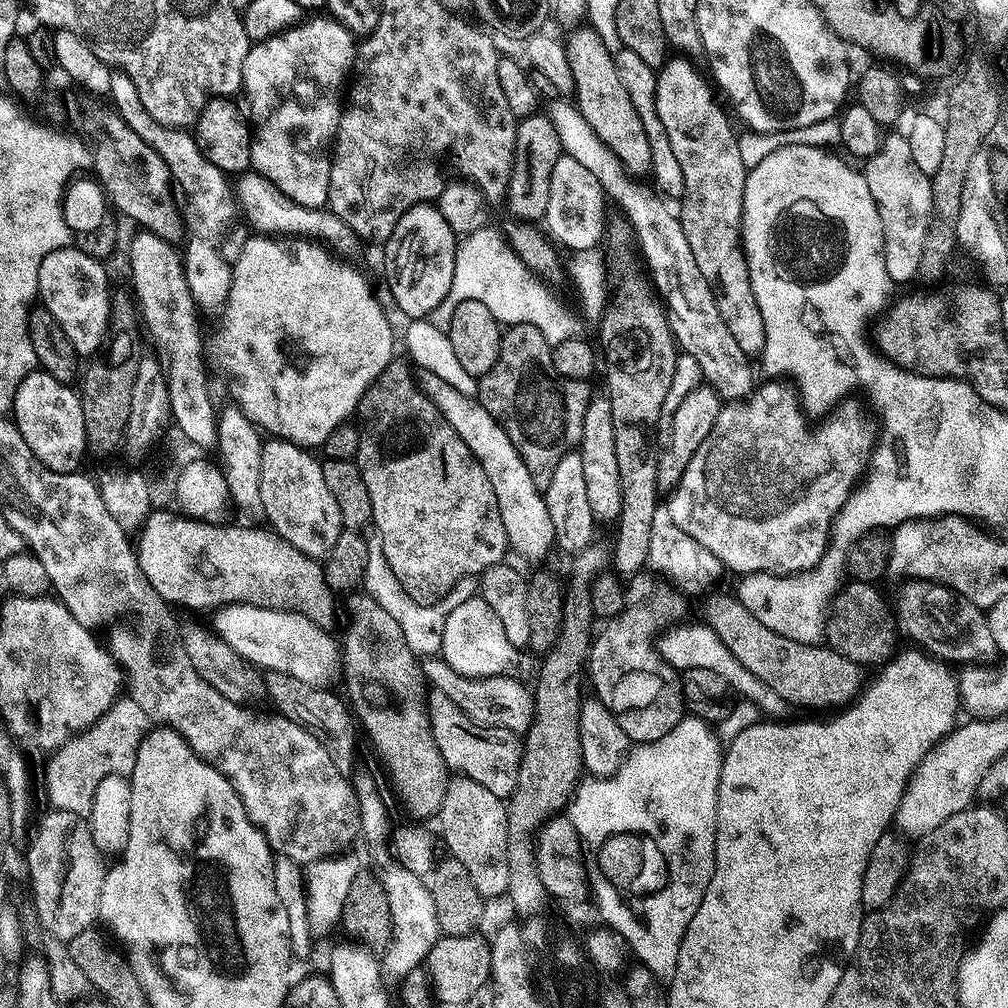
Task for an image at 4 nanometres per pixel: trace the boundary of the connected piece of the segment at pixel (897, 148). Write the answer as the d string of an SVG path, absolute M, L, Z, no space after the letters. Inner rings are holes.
M885 135L880 149L863 161L862 171L866 178L866 186L870 186L870 194L878 206L878 218L882 218L882 234L884 235L884 257L886 258L886 274L890 274L893 285L908 284L918 277L918 261L922 258L922 245L926 239L926 226L932 213L932 178L922 174L922 169L914 163L910 142L907 135Z

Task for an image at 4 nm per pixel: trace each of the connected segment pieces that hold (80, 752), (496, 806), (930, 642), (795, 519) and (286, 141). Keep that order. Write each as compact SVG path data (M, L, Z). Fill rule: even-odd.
M117 698L94 723L68 737L51 753L52 761L44 772L48 800L58 812L87 817L94 805L94 794L104 778L111 775L127 777L134 770L138 746L150 730L146 713L130 698Z
M453 775L448 782L444 805L440 807L438 817L439 839L449 848L451 859L462 862L470 870L474 886L478 886L480 895L503 897L508 890L510 870L506 866L506 826L508 810L505 801L499 800L486 786L478 786L469 776Z
M912 578L901 584L904 585L896 596L894 619L899 631L903 635L905 632L916 643L913 645L956 666L992 662L997 659L994 634L990 634L985 609L974 606L967 598L953 592L944 584L934 584L931 580Z
M764 382L768 384L762 385L762 383L749 393L747 399L743 399L737 403L725 403L723 407L720 409L720 413L718 414L718 422L714 422L714 430L710 430L710 434L706 434L706 442L702 442L702 446L698 446L698 450L694 453L694 458L690 458L690 466L686 466L686 474L682 474L682 478L678 482L678 486L673 488L670 495L667 497L666 507L668 513L670 514L670 518L674 518L674 526L678 526L678 530L686 530L686 534L690 534L690 538L694 538L694 542L702 542L702 546L706 546L706 550L710 550L710 554L714 554L724 563L725 569L729 573L736 572L735 574L747 574L749 572L763 572L765 574L771 574L774 576L790 576L793 572L806 572L810 568L816 567L816 564L822 558L822 554L828 549L828 541L830 539L830 535L832 533L832 522L835 520L836 515L840 513L840 508L844 505L845 501L848 500L848 495L852 491L852 489L856 486L858 479L863 475L865 468L867 467L867 463L872 455L872 449L874 447L874 428L868 425L868 420L864 417L863 412L860 410L860 406L858 403L854 402L855 399L847 399L845 402L841 402L836 405L836 407L832 410L831 414L823 419L819 424L821 424L820 428L816 428L811 432L808 429L805 415L802 413L802 409L800 407L800 401L797 397L795 387L791 383L788 382Z
M320 15L317 20L305 19L277 36L253 43L242 66L242 92L248 95L252 127L251 167L274 182L286 198L307 208L322 208L328 202L330 153L340 125L342 89L356 62L358 47L350 30Z

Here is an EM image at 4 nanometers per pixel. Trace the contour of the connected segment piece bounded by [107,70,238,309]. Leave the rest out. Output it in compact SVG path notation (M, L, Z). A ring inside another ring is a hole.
M112 71L107 95L112 99L113 106L120 111L117 112L119 119L123 120L126 126L130 126L130 130L134 130L134 134L138 134L142 142L150 145L163 158L175 187L182 196L184 191L184 196L188 199L197 220L196 229L188 240L188 249L183 249L182 252L186 282L190 286L190 294L201 309L216 307L219 309L227 301L228 290L232 285L232 264L224 261L224 256L216 245L220 240L220 220L228 220L238 212L229 177L200 153L200 144L195 135L178 128L168 128L150 118L150 114L146 114L146 106L142 106L142 98L138 98L138 90L134 90L134 82L130 82L126 73Z

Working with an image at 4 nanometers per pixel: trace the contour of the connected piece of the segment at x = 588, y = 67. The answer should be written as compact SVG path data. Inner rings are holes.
M574 27L567 33L566 47L569 58L569 69L573 72L576 83L574 103L577 110L590 122L590 130L598 134L602 140L621 160L625 170L637 178L644 178L652 171L650 162L650 142L646 138L646 129L642 126L642 118L638 118L638 110L634 110L634 102L630 102L630 94L622 86L622 78L618 78L618 66L613 49L602 42L599 31L595 27Z

